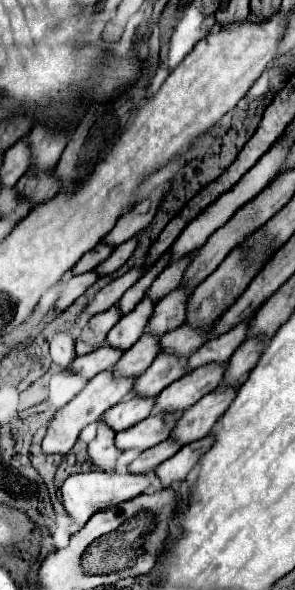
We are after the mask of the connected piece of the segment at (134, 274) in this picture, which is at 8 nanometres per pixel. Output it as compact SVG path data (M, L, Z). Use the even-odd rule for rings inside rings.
M134 267L130 269L128 273L124 273L122 277L110 281L104 289L100 289L96 293L96 297L86 305L84 309L84 315L96 315L96 313L102 313L102 311L108 311L112 305L116 305L120 301L120 297L140 279L140 275L144 273L142 267Z

